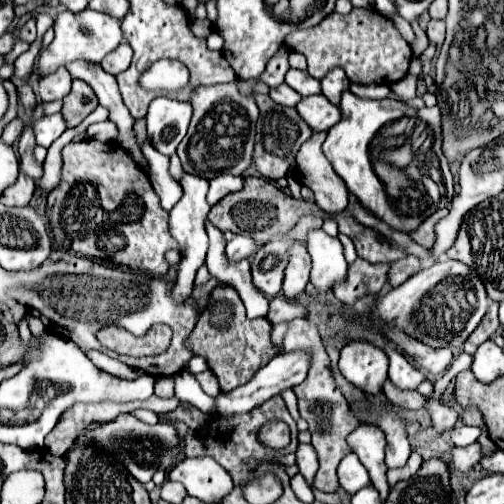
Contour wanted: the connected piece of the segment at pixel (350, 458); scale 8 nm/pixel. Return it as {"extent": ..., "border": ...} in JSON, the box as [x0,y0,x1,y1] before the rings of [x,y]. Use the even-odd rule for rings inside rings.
{"extent":[338,453,370,495],"border":[[[350,453],[346,455],[340,465],[338,465],[338,479],[340,479],[340,485],[350,493],[354,495],[356,491],[360,491],[362,487],[370,485],[370,477],[368,477],[368,471],[364,469],[364,465],[358,461],[358,455]]]}

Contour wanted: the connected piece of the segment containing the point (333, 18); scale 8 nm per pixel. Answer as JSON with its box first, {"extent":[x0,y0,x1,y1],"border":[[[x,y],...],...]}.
{"extent":[284,7,412,85],"border":[[[354,7],[348,15],[330,13],[318,25],[310,29],[298,29],[284,39],[290,51],[298,51],[308,59],[308,73],[322,79],[328,69],[342,67],[352,83],[380,83],[392,85],[408,73],[412,59],[410,45],[402,39],[394,23],[380,15],[376,9]]]}

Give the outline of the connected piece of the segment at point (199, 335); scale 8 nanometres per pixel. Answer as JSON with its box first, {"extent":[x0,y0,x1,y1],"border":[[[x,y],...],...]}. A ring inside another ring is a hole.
{"extent":[186,285,280,391],"border":[[[220,285],[210,293],[210,301],[202,311],[186,345],[208,361],[212,373],[218,377],[220,389],[232,391],[238,385],[246,385],[246,381],[250,381],[258,369],[262,369],[276,353],[280,353],[280,349],[274,347],[270,333],[272,323],[266,317],[248,319],[244,303],[238,297],[236,289]]]}

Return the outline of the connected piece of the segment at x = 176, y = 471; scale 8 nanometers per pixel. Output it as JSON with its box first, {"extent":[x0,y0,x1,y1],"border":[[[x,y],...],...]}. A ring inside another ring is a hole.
{"extent":[168,455,234,503],"border":[[[208,455],[180,461],[168,473],[168,479],[182,483],[188,495],[204,503],[220,503],[220,499],[234,487],[228,471]]]}

